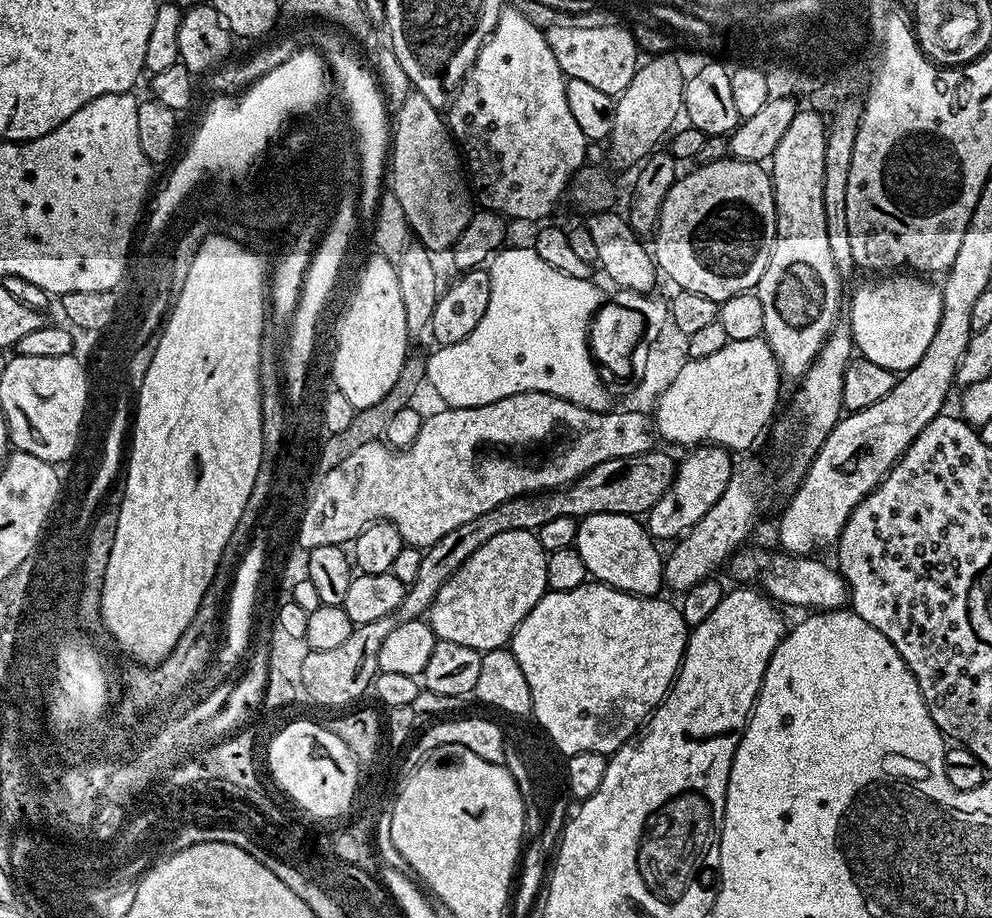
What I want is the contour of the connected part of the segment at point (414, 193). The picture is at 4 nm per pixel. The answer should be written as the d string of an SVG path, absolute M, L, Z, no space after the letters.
M415 90L408 93L400 108L394 112L390 191L396 195L398 202L402 202L411 235L432 254L447 253L455 246L474 211L466 168L445 117L441 109L430 106L430 102L426 102L426 98Z

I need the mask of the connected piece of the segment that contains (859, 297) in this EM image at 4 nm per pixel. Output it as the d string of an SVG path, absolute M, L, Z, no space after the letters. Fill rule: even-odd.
M916 278L912 284L912 292L904 284L896 280L880 280L877 284L868 284L860 288L852 296L852 343L855 351L863 359L874 362L886 370L903 374L910 371L922 358L924 348L930 346L934 338L934 330L938 330L938 322L942 318L942 294L937 285L932 285L928 278Z

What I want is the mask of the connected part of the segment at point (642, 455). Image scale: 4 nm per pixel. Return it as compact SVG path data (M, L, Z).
M653 450L651 452L639 452L633 456L619 456L610 458L606 462L598 462L598 466L591 468L589 472L583 472L577 480L565 484L555 490L540 490L535 494L515 496L482 514L478 518L470 518L470 522L462 522L455 530L450 530L438 542L434 542L429 548L423 549L424 557L422 566L418 566L418 578L405 591L402 606L395 614L386 618L378 618L378 622L366 622L357 624L346 641L337 649L306 652L300 664L301 689L318 704L322 706L347 707L348 703L359 698L364 691L373 687L378 675L378 650L382 650L382 642L386 642L386 634L394 630L401 620L418 620L427 613L428 607L434 602L434 598L442 586L455 574L474 554L494 538L494 534L502 534L506 530L537 530L544 523L553 521L554 518L572 516L583 518L590 514L626 514L639 517L647 514L666 494L676 477L675 459L671 460L664 452Z

